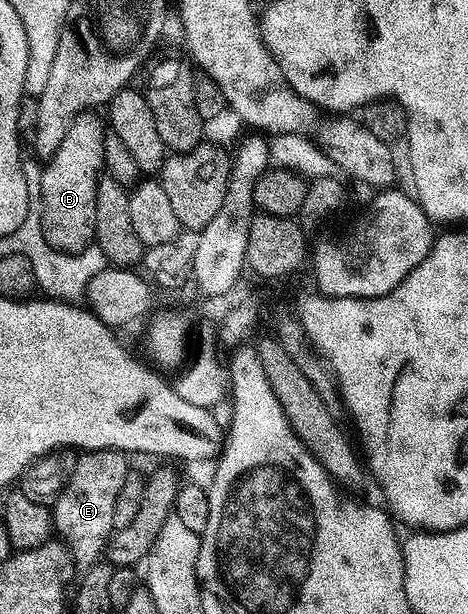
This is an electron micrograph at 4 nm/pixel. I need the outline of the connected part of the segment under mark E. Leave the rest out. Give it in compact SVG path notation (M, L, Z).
M95 451L85 453L77 460L73 475L57 502L51 508L53 525L60 542L69 551L70 560L84 569L102 558L106 543L113 534L115 497L123 489L123 481L131 474L131 467L119 451Z

